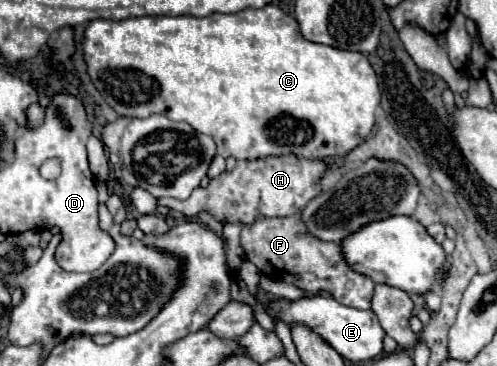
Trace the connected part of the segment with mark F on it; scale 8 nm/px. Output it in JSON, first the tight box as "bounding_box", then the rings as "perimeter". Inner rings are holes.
{"bounding_box":[240,215,374,309],"perimeter":[[[300,215],[284,219],[258,219],[254,221],[254,225],[244,225],[240,241],[246,259],[252,261],[260,269],[260,273],[272,279],[294,283],[298,289],[304,291],[304,297],[316,297],[320,291],[328,291],[336,301],[342,301],[344,305],[370,309],[374,281],[354,271],[346,263],[340,245],[318,241],[316,237],[306,233]]]}

